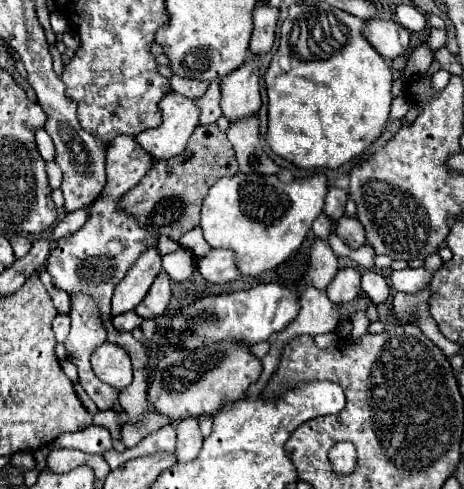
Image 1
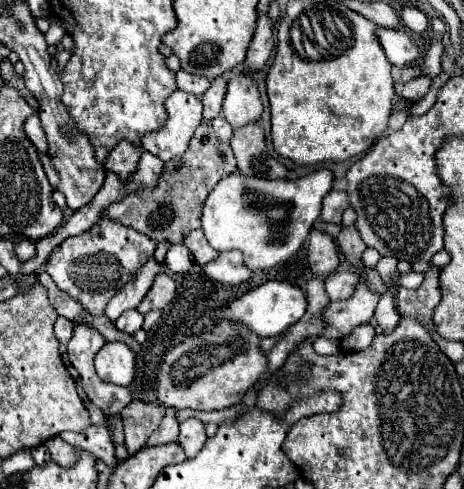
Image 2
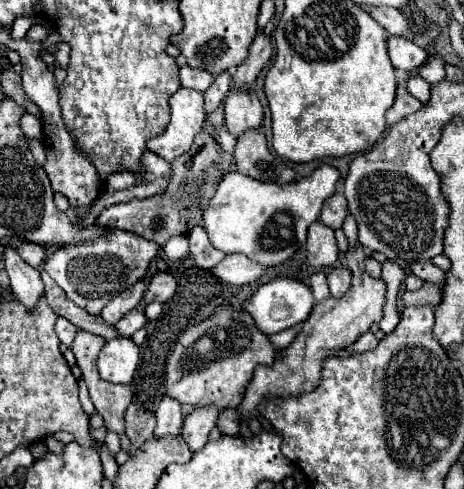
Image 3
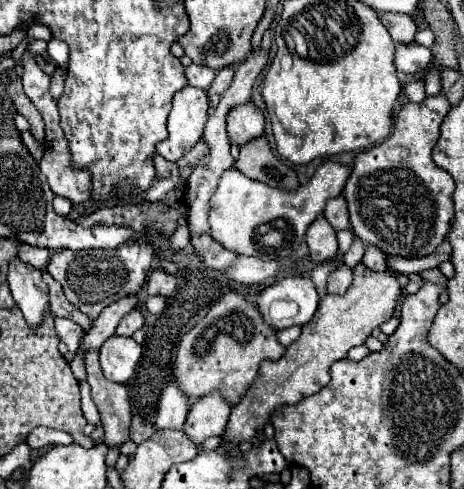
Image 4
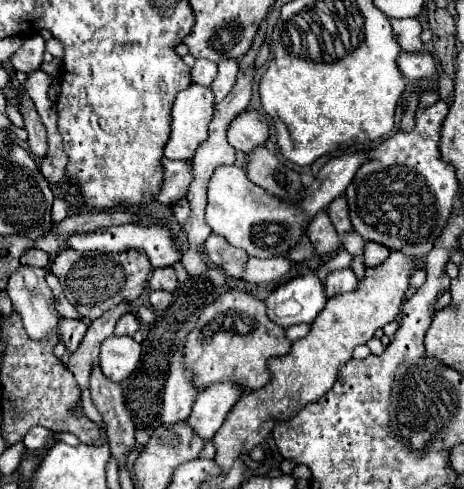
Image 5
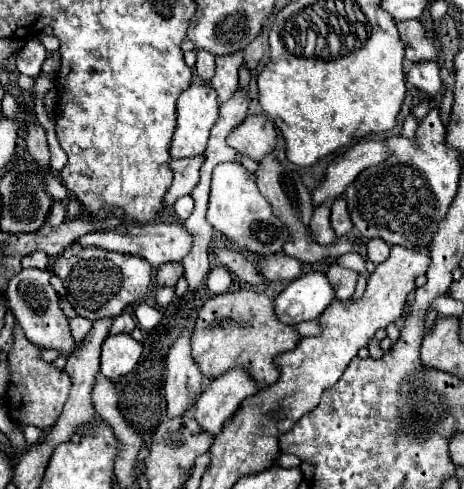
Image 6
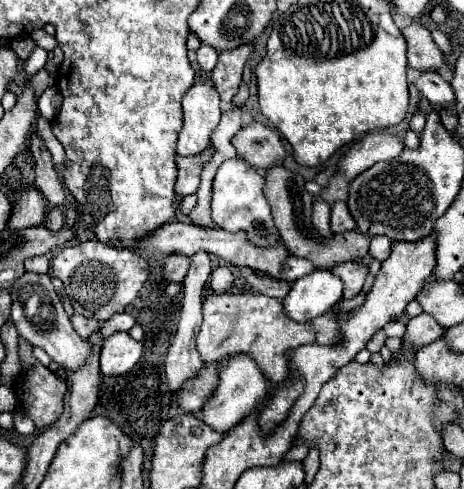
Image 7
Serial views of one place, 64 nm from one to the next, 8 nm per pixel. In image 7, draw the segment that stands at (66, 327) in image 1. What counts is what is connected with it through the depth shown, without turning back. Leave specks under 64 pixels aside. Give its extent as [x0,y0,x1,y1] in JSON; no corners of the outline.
[72,316,100,338]

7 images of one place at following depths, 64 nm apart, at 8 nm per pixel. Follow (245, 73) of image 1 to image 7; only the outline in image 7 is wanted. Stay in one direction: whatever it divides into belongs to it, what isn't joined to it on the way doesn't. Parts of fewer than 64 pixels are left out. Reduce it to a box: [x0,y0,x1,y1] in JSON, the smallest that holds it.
[232,122,286,170]

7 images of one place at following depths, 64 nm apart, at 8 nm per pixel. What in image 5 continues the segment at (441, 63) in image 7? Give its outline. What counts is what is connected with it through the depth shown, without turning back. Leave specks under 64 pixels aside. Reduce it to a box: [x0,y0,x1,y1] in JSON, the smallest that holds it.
[390,18,426,54]

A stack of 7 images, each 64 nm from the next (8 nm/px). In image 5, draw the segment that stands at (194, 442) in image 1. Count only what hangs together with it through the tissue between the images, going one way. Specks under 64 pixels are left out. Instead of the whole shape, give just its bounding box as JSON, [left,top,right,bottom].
[188,382,246,440]

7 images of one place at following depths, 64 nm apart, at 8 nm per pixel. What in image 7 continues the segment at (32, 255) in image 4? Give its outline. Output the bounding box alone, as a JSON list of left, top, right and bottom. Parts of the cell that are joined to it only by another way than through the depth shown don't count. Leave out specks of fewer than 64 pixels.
[24,256,50,274]

